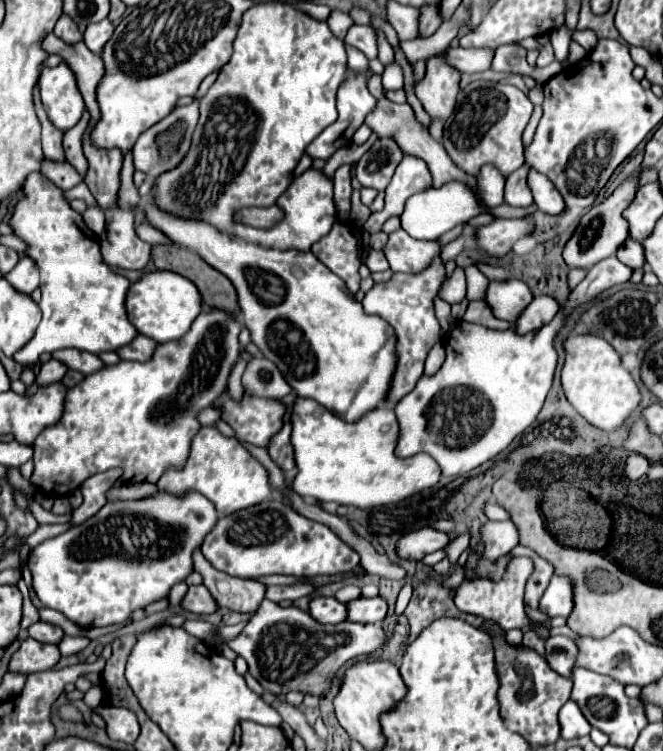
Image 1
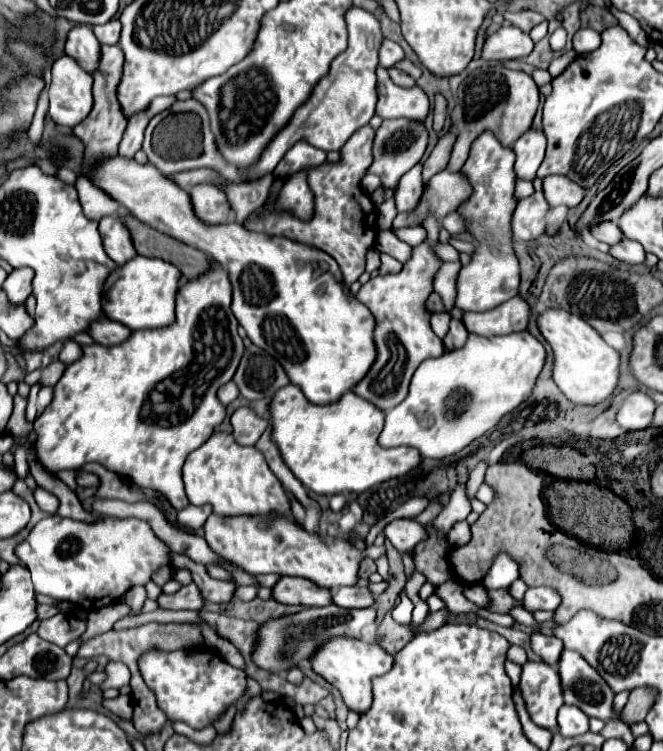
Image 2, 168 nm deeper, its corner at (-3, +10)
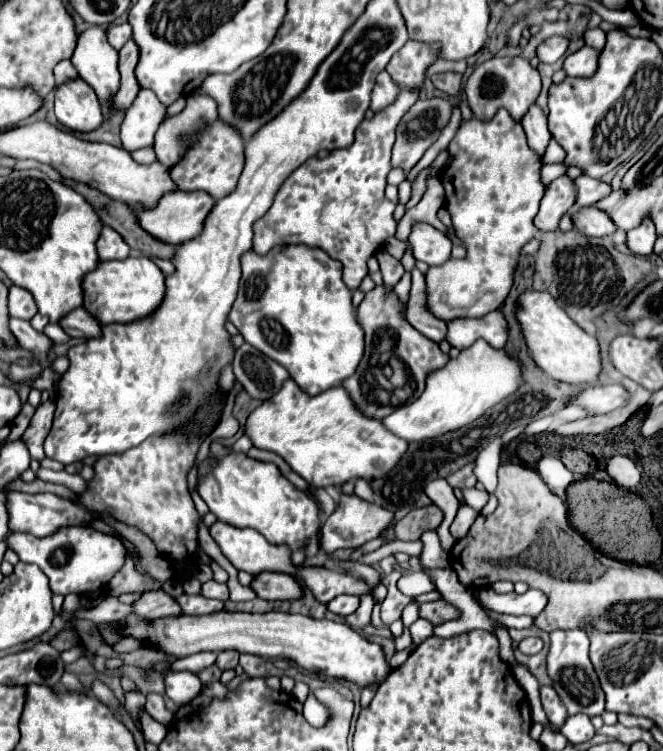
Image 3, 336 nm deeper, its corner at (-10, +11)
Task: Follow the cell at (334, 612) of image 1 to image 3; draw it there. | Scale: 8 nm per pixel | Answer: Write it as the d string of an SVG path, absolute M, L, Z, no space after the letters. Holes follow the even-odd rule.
M263 572L255 576L251 588L263 600L299 600L305 596L303 586L289 574Z

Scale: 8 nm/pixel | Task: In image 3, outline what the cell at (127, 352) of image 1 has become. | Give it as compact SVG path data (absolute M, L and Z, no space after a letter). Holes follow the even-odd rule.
M77 308L75 312L71 312L71 316L65 316L59 324L71 338L87 340L87 338L101 338L103 334L99 320L91 316L91 312L87 312L85 308Z

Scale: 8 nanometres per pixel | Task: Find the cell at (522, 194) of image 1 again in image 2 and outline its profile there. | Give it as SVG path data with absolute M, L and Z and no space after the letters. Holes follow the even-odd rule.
M530 127L528 133L524 133L514 143L514 151L516 151L514 171L516 171L518 179L528 179L528 181L536 179L536 171L544 159L544 149L546 149L544 131L534 129L534 127Z

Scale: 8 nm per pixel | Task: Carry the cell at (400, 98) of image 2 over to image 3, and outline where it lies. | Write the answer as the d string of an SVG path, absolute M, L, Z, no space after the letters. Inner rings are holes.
M383 70L383 72L377 76L377 84L375 84L373 94L371 94L371 110L373 110L373 112L381 112L383 108L391 106L391 104L397 100L399 92L401 92L399 84L393 82L393 78L389 76L389 72Z

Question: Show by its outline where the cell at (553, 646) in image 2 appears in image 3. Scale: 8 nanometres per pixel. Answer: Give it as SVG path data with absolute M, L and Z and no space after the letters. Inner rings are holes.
M525 638L521 644L519 644L519 650L523 654L539 654L543 650L543 640L541 638Z

